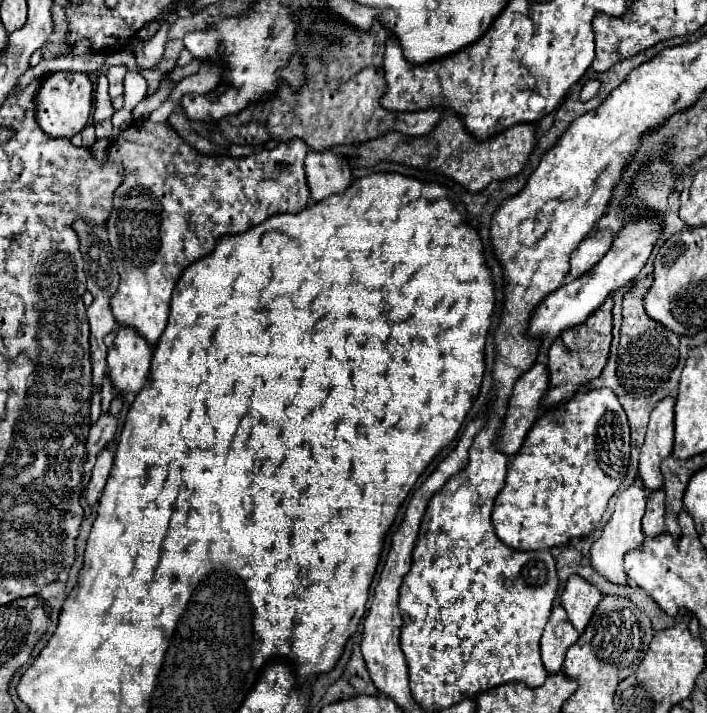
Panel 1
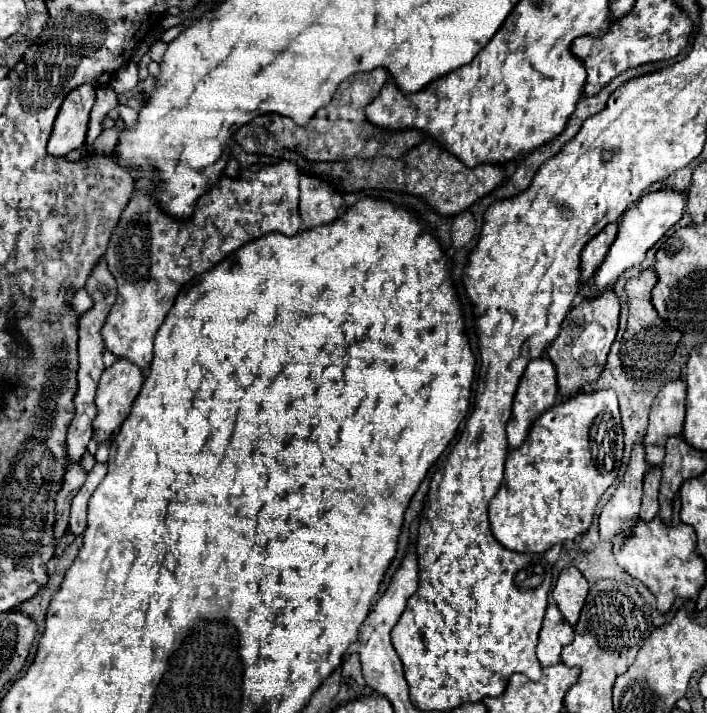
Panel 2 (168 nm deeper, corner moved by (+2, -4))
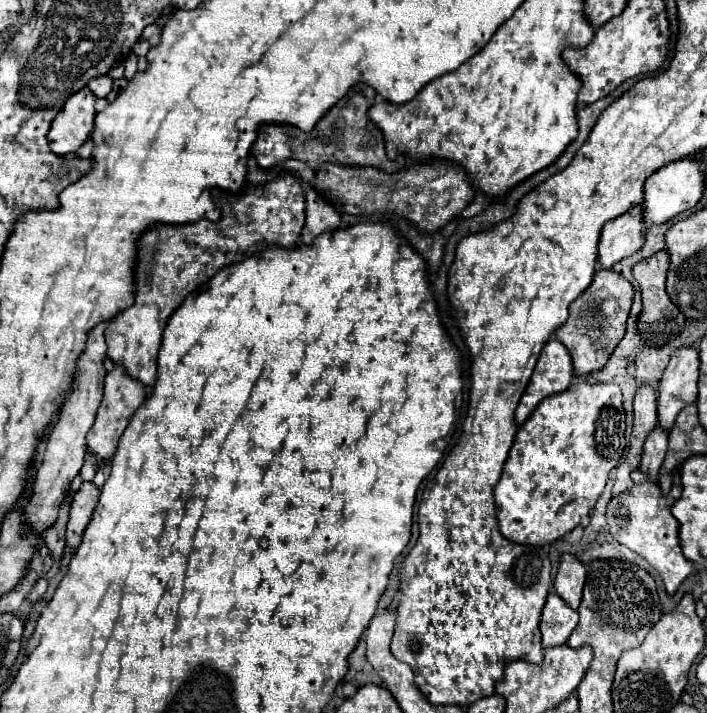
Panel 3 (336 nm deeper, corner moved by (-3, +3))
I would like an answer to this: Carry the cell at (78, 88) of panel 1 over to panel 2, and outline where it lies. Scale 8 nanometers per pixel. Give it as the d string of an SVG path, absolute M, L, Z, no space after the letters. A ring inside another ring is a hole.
M82 84L68 92L54 122L54 130L48 140L48 152L54 156L66 156L74 148L82 148L86 140L86 128L90 110L96 100L92 84Z

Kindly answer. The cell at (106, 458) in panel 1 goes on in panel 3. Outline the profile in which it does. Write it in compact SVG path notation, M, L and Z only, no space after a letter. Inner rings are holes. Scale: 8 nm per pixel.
M83 483L75 495L71 505L71 519L67 525L67 547L75 551L83 539L83 531L87 529L93 509L99 501L99 489L93 483Z

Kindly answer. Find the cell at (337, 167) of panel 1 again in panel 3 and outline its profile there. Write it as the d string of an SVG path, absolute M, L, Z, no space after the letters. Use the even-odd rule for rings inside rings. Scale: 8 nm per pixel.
M307 189L307 223L301 233L301 241L305 245L313 245L313 239L321 233L335 231L341 225L341 215L335 211L333 205L329 205L321 195L317 195L315 189Z

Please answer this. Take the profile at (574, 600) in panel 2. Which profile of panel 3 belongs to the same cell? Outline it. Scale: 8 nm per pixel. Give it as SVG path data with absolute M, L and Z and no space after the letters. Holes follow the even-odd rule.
M563 553L561 561L559 561L557 577L553 581L555 591L561 595L561 599L569 607L577 609L581 603L583 585L585 585L585 565L581 561L577 561L575 555Z

